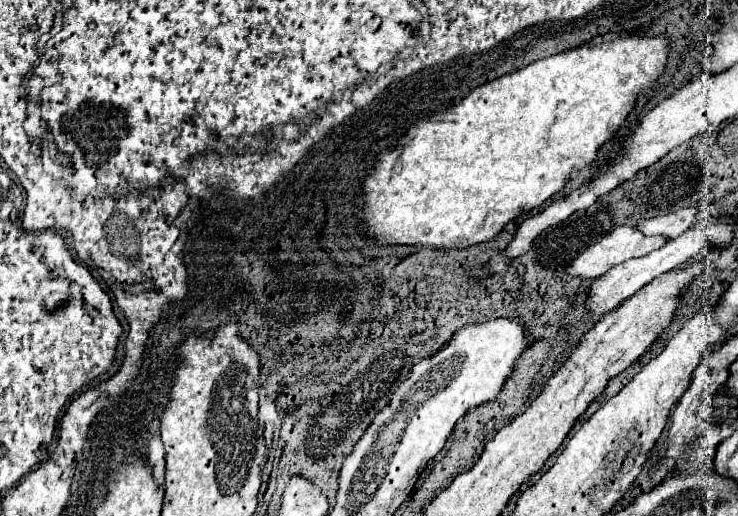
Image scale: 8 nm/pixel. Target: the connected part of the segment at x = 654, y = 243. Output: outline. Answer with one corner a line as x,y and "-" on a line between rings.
620,226
600,242
582,252
568,268
566,274
582,280
592,280
608,272
614,264
622,264
630,258
640,258
656,248
662,248
666,240
662,236
642,236
632,226

